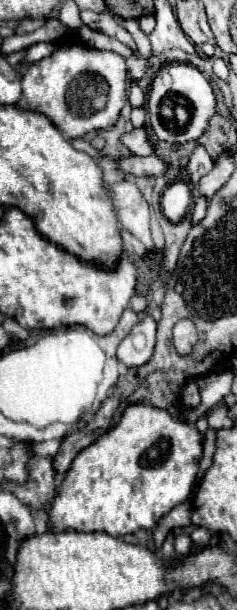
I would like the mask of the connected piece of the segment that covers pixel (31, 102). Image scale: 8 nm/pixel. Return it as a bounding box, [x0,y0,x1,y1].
[17,40,127,138]

